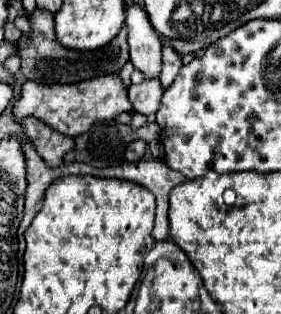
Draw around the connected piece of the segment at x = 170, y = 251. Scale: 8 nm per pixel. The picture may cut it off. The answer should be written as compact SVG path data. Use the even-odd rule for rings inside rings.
M160 240L160 242L156 242L154 248L146 256L146 264L156 262L156 258L168 258L168 260L176 260L176 262L188 260L188 256L172 240Z

